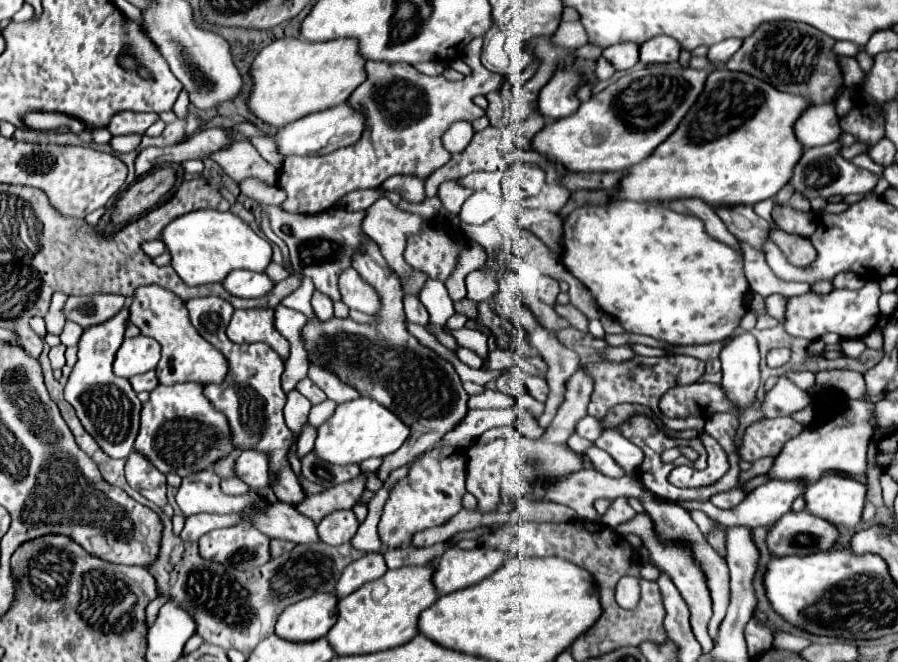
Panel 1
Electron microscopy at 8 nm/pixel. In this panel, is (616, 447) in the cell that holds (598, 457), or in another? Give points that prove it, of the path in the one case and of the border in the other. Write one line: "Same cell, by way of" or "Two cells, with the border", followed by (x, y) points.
Two cells, with the border (598, 444), (602, 450), (610, 454), (625, 470), (625, 475)

